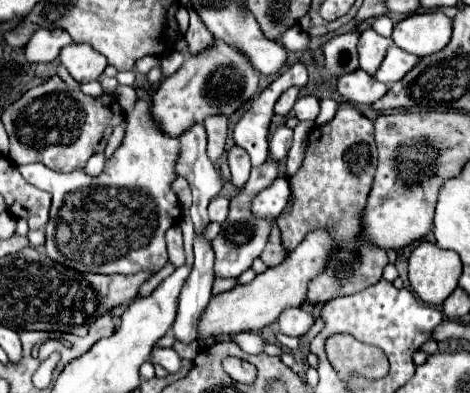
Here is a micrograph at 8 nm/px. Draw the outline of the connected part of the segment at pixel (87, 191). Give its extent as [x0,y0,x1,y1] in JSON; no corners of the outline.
[19,98,181,274]

